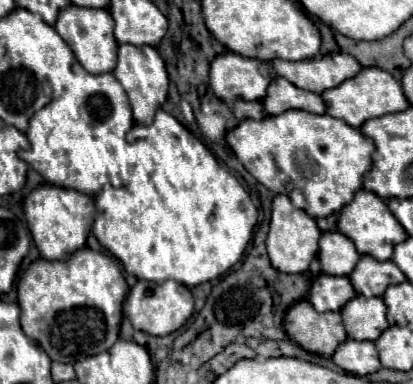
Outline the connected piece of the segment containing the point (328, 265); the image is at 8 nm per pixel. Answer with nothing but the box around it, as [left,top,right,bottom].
[318,230,360,276]

